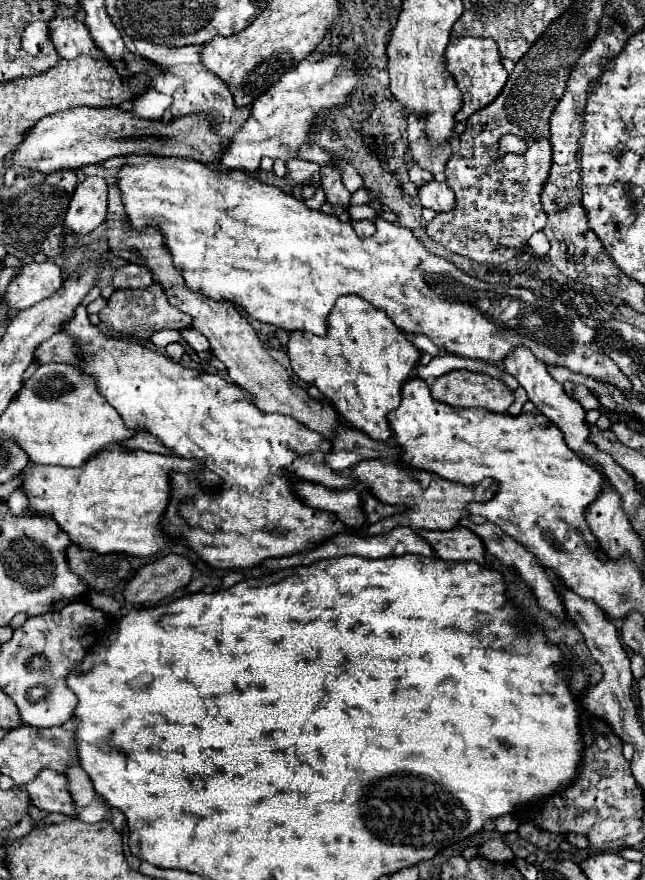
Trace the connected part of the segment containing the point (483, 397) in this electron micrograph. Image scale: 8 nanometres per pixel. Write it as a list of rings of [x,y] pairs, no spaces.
[[[452,370],[434,380],[432,398],[456,408],[484,408],[490,412],[506,412],[514,402],[512,390],[488,374],[470,370]]]

